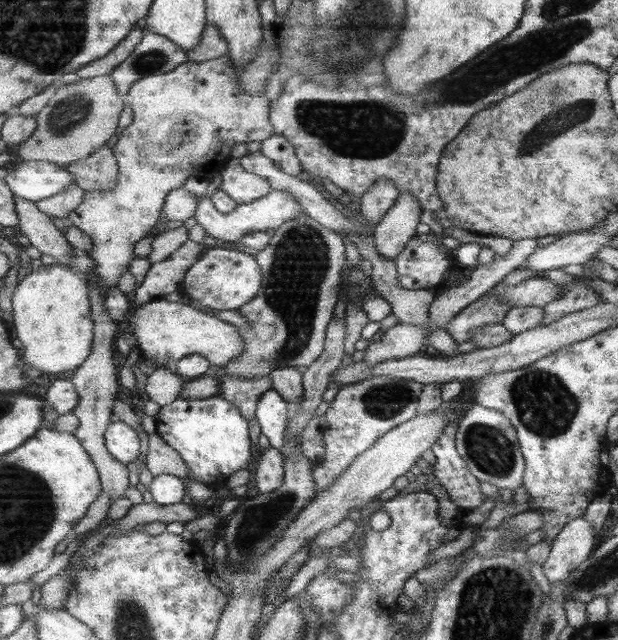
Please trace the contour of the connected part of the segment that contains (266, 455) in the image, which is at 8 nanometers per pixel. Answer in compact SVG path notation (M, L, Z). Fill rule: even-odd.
M282 450L261 451L254 466L257 487L261 493L280 489L286 481L286 457Z

